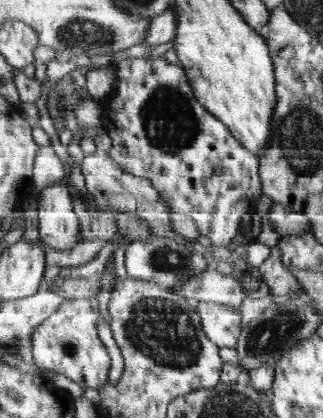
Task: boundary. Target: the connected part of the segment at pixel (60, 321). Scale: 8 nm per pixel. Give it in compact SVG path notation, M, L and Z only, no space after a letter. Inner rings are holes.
M86 299L68 300L64 306L58 308L58 313L45 319L33 333L33 356L39 369L46 369L52 373L61 373L83 388L92 387L99 391L108 384L108 373L112 367L112 359L104 341L98 335L98 315L94 313L92 305Z

